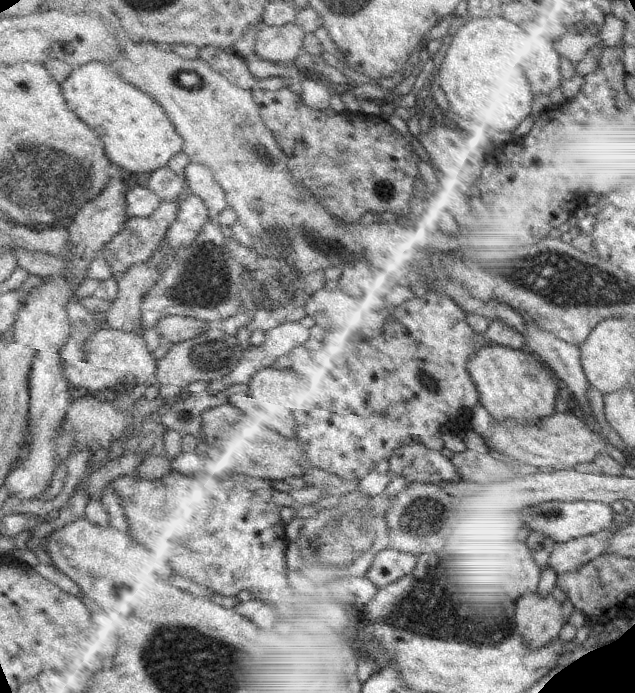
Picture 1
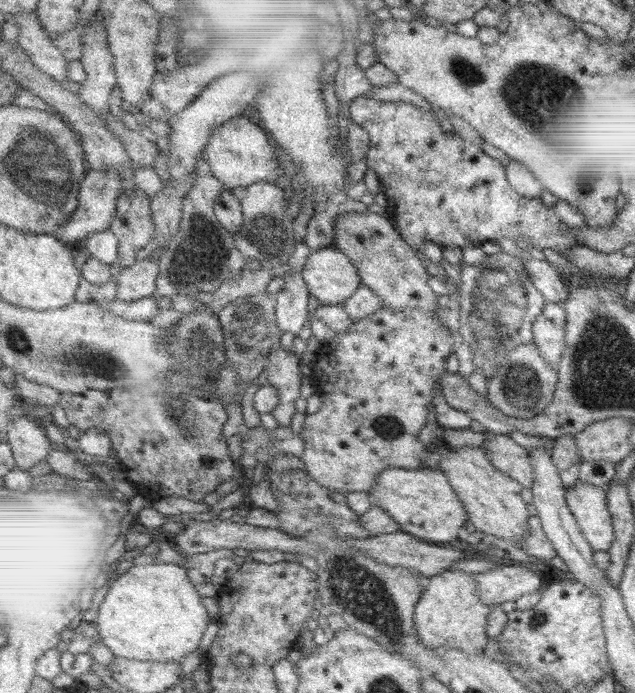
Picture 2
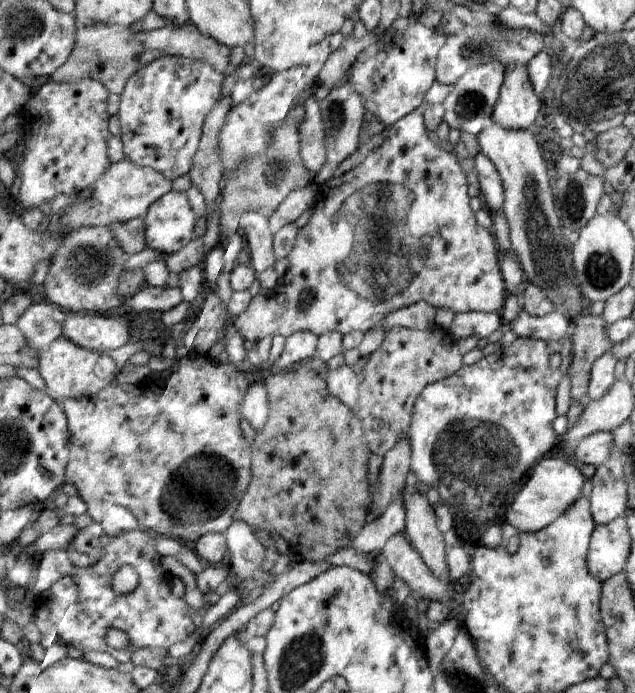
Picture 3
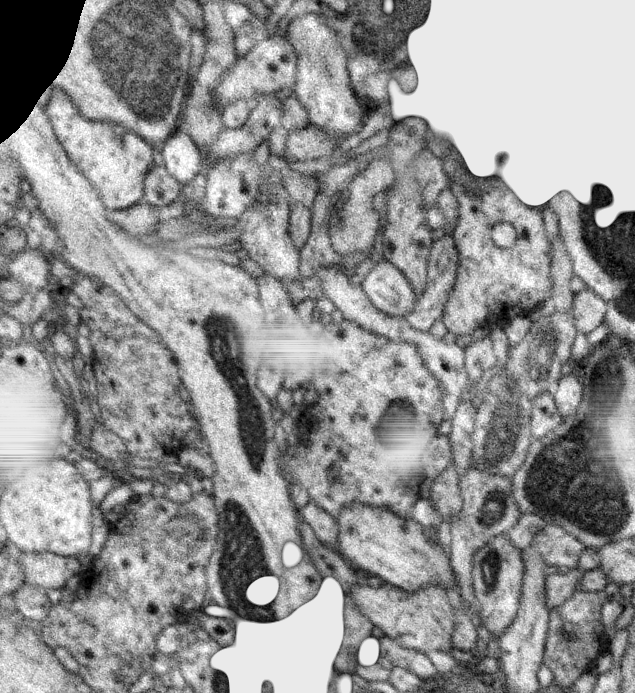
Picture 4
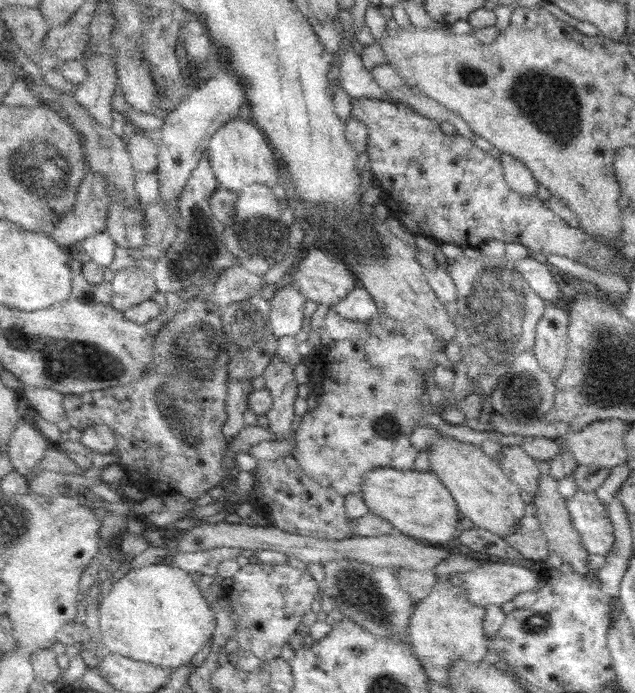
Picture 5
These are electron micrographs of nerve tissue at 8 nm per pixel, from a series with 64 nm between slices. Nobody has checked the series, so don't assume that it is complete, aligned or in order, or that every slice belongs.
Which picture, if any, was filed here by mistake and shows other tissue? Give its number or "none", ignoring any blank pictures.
3

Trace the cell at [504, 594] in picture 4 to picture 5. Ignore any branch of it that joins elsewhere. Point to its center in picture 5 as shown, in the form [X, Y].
[598, 533]

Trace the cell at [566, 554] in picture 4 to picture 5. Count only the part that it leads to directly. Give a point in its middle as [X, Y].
[602, 444]

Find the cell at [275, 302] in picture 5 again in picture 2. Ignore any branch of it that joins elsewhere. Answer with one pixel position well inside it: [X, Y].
[294, 301]

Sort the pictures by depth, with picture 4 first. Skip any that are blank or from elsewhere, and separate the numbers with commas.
4, 1, 2, 5

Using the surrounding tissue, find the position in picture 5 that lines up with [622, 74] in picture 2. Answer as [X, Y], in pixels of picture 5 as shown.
[622, 74]

